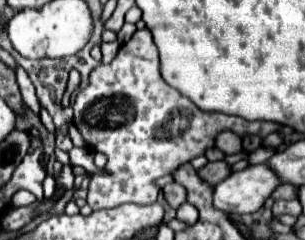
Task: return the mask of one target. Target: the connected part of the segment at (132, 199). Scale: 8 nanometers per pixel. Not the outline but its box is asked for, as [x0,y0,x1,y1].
[73,29,281,211]

